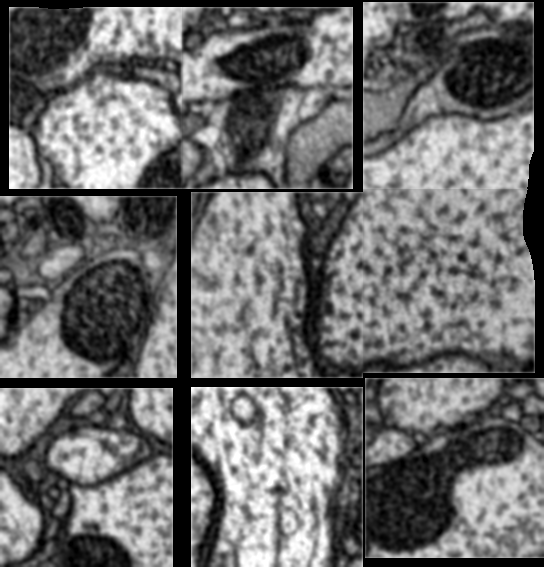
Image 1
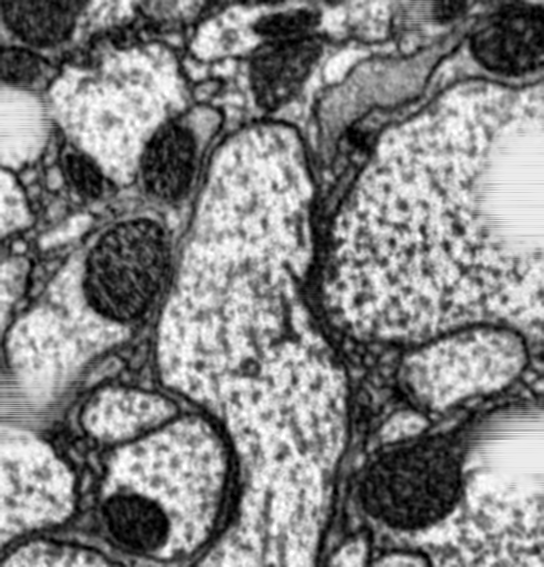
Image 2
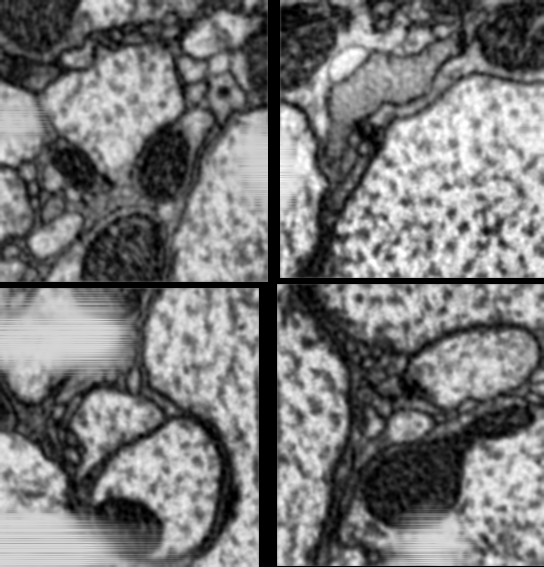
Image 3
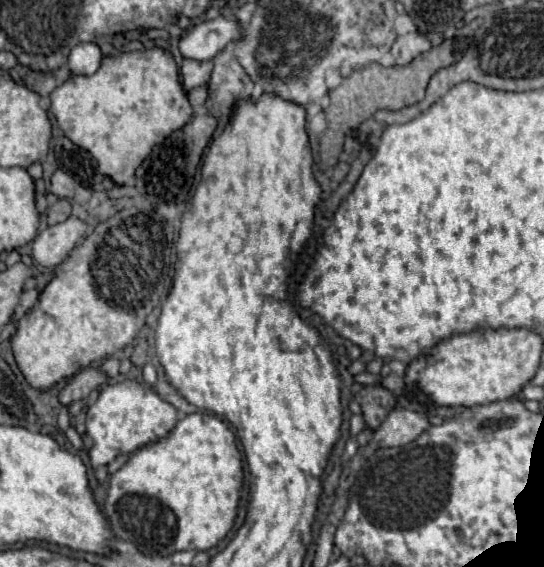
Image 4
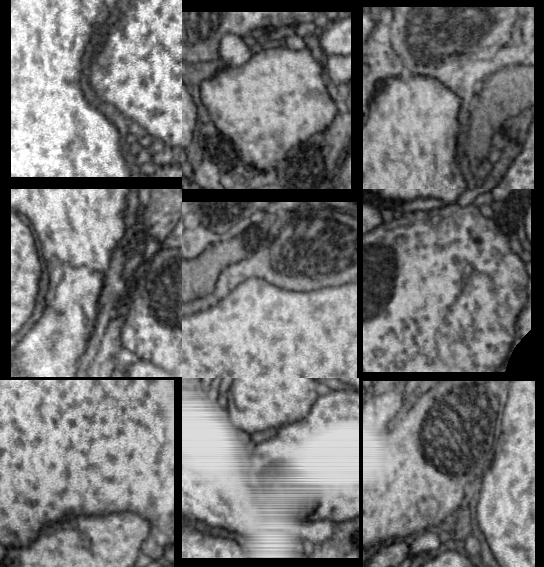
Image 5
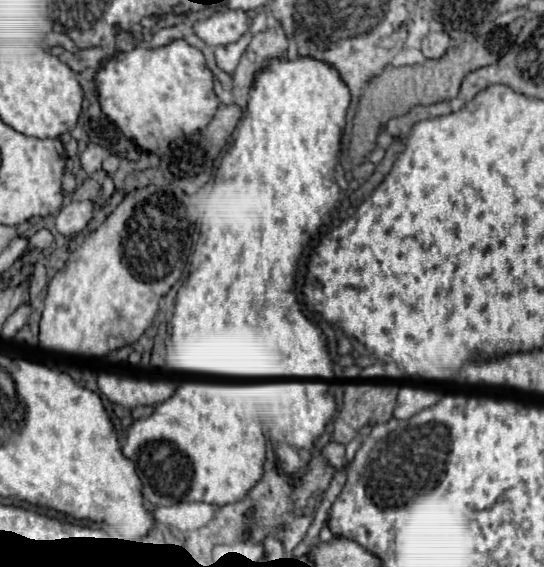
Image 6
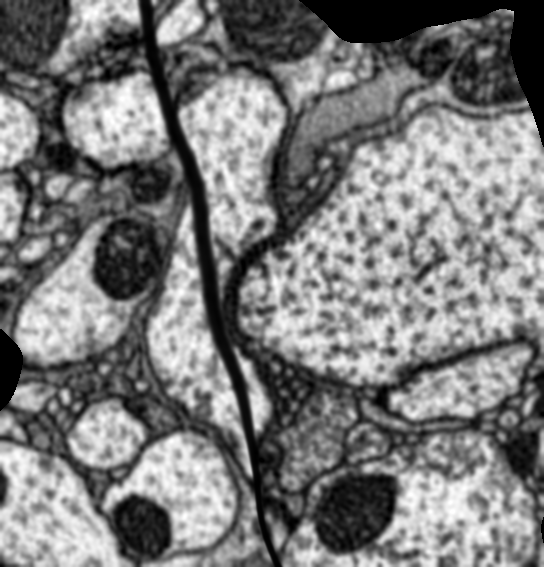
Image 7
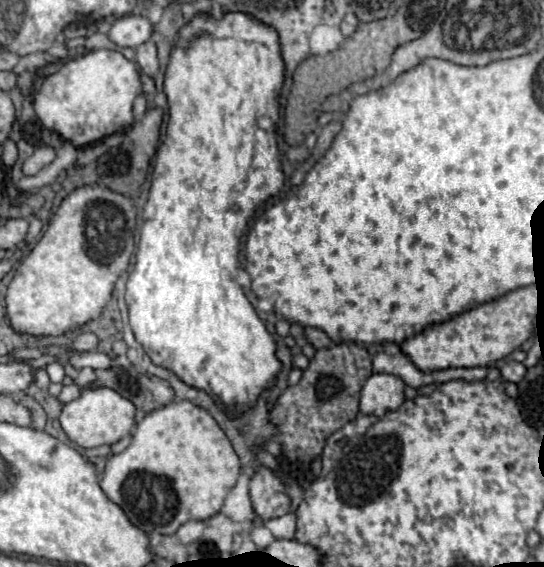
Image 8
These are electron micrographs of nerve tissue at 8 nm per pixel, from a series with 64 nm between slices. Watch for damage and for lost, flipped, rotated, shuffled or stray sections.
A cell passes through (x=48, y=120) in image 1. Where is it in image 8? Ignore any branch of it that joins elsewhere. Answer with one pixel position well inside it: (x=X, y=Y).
(x=83, y=100)

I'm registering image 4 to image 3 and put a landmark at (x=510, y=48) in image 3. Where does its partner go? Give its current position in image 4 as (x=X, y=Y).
(x=503, y=54)

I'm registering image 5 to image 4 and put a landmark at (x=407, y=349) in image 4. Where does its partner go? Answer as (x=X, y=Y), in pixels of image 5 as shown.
(x=3, y=530)

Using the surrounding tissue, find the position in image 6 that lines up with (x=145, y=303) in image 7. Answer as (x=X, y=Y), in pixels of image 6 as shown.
(x=174, y=283)

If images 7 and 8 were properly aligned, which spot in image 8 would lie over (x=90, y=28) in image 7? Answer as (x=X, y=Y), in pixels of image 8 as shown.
(x=54, y=6)

